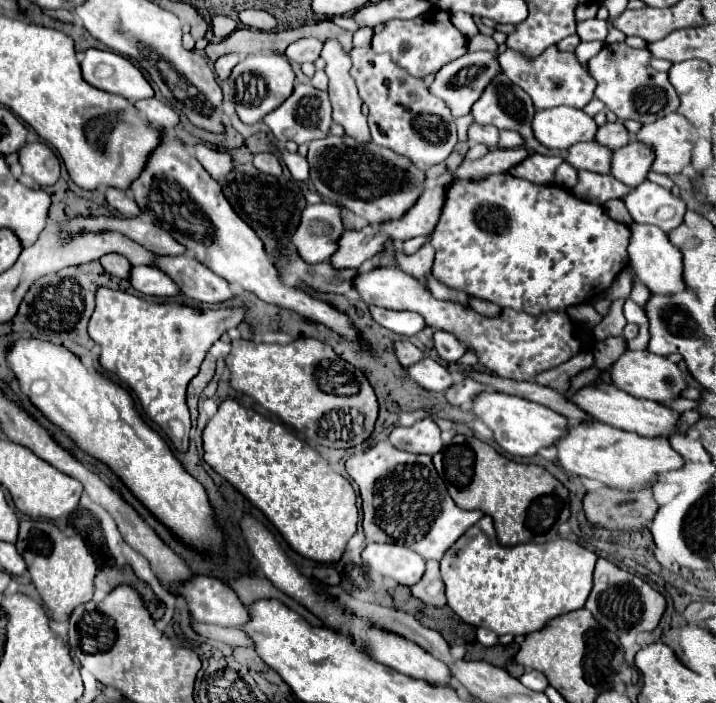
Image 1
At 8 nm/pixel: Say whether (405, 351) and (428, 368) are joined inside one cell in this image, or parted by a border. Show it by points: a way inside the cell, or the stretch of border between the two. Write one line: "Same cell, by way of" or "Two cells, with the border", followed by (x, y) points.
Two cells, with the border (406, 368), (420, 361), (422, 357), (425, 357), (426, 352)

